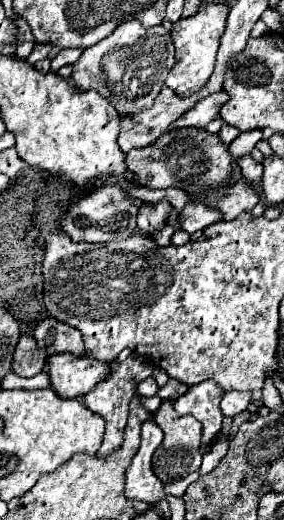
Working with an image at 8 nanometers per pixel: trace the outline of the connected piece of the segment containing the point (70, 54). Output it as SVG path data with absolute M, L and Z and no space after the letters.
M65 48L65 50L61 50L53 60L51 60L51 70L53 72L57 72L61 66L65 66L65 64L75 64L77 60L79 60L79 56L81 56L81 48Z

